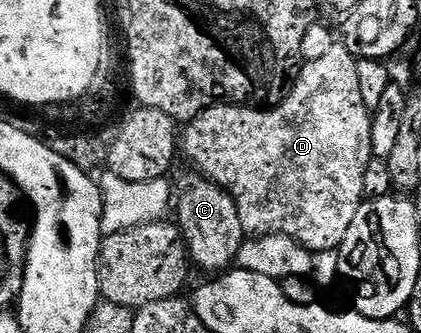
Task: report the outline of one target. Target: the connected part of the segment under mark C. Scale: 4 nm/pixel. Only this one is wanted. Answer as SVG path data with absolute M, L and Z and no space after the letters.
M200 173L192 174L179 176L177 187L175 183L175 222L181 229L188 258L203 270L213 271L209 273L221 273L236 260L247 233L239 221L239 209L225 188Z

